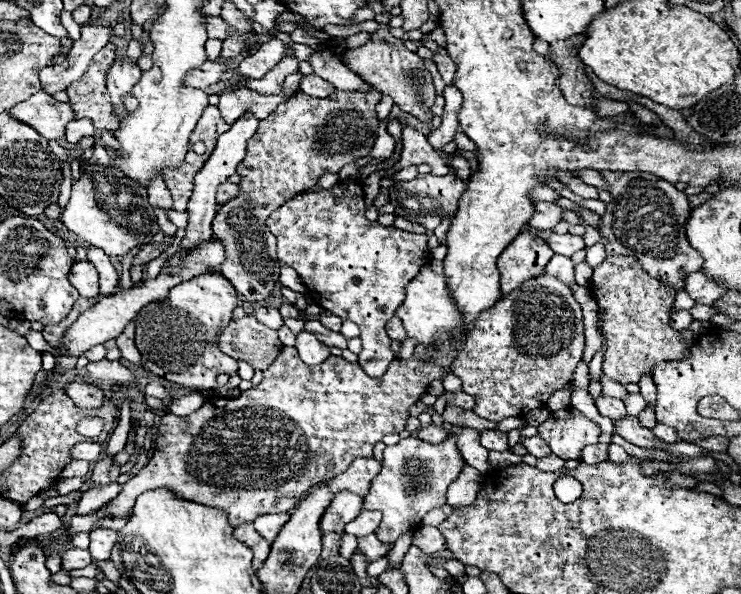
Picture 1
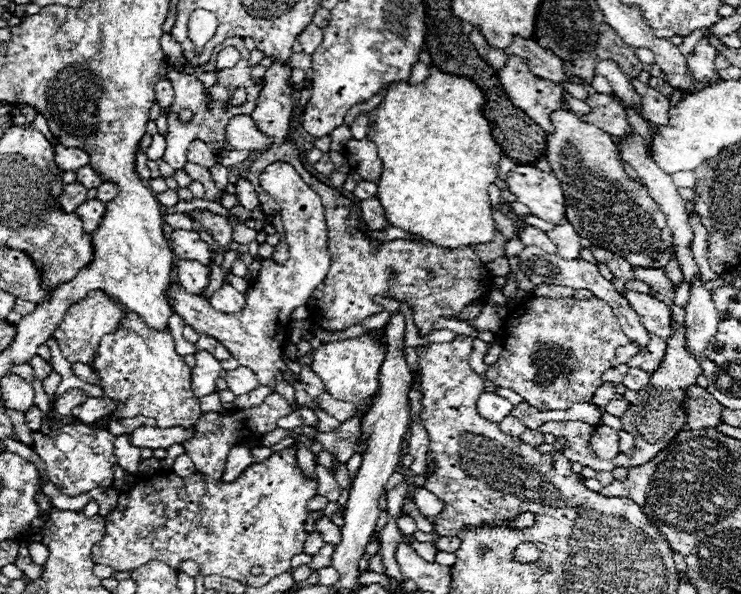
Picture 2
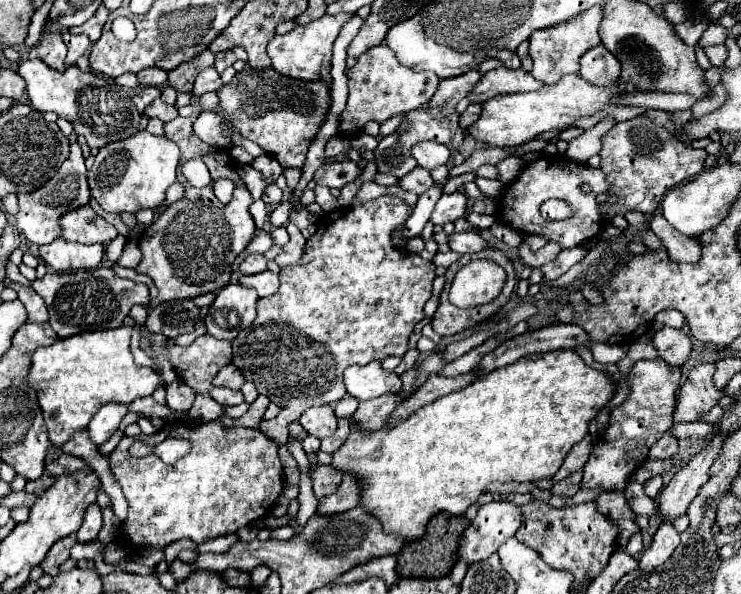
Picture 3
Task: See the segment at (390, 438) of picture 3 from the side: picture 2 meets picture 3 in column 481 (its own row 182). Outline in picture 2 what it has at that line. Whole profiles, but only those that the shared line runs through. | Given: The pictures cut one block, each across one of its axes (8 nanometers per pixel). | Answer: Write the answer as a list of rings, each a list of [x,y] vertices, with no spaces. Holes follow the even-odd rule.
[[[432,64],[424,82],[398,82],[388,86],[386,98],[370,112],[366,138],[376,144],[378,158],[382,160],[382,178],[376,182],[378,200],[392,226],[442,248],[460,248],[494,240],[496,224],[488,186],[498,180],[500,146],[494,142],[490,124],[482,116],[484,102],[484,92],[470,78],[440,72]]]

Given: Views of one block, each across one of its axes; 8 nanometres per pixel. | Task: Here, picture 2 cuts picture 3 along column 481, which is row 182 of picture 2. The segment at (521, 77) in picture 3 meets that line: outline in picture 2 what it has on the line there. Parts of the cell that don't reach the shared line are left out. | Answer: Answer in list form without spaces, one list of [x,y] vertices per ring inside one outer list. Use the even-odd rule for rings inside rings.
[[[86,164],[86,166],[82,166],[82,168],[78,168],[76,170],[76,174],[78,174],[78,182],[82,182],[88,190],[90,188],[98,188],[104,180],[102,180],[102,176],[96,172],[96,170],[92,170],[92,166],[90,164]]]

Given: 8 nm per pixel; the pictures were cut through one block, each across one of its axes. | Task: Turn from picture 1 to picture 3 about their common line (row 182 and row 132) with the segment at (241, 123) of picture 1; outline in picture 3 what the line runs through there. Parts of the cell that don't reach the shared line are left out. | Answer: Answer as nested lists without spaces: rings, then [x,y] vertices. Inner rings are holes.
[[[202,112],[194,122],[194,132],[202,142],[210,146],[216,146],[216,148],[228,146],[228,138],[222,134],[222,128],[220,128],[220,116],[214,112]]]

